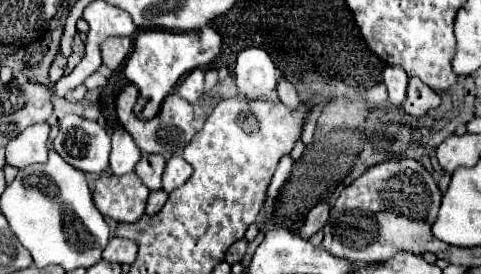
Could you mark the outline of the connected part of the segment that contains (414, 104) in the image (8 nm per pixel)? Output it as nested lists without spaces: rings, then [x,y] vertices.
[[[409,79],[407,95],[401,108],[410,115],[425,115],[441,104],[440,96],[420,79]]]

